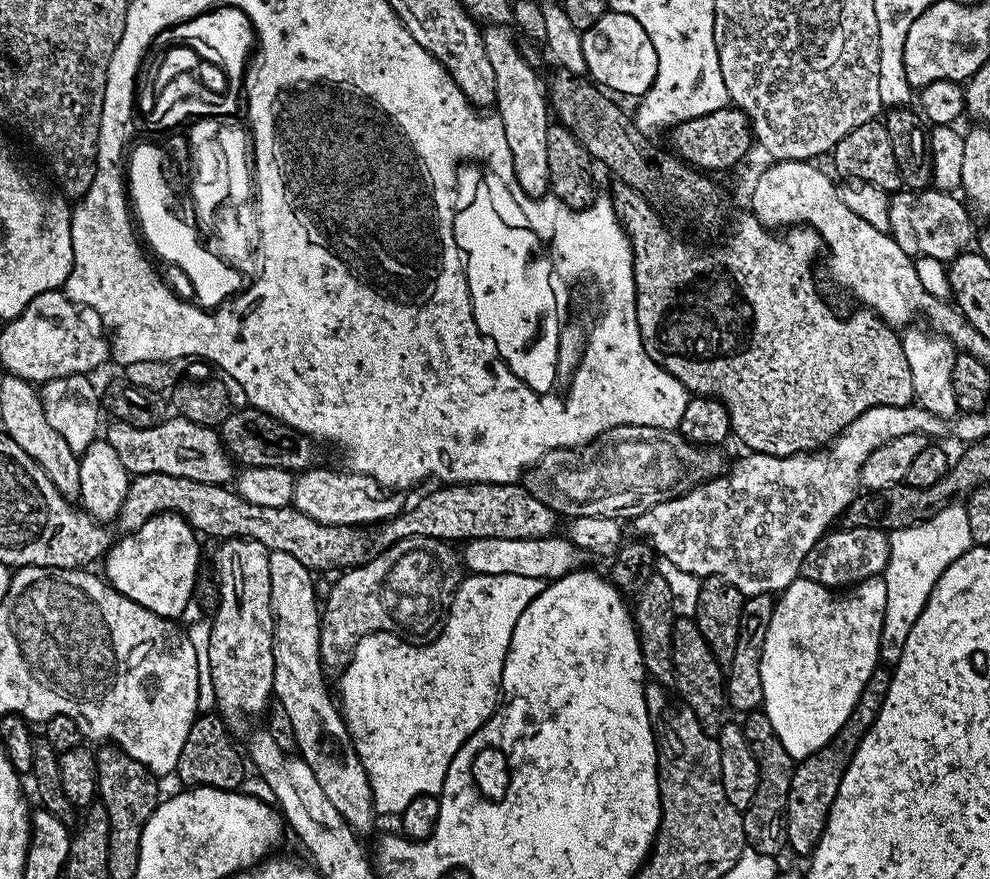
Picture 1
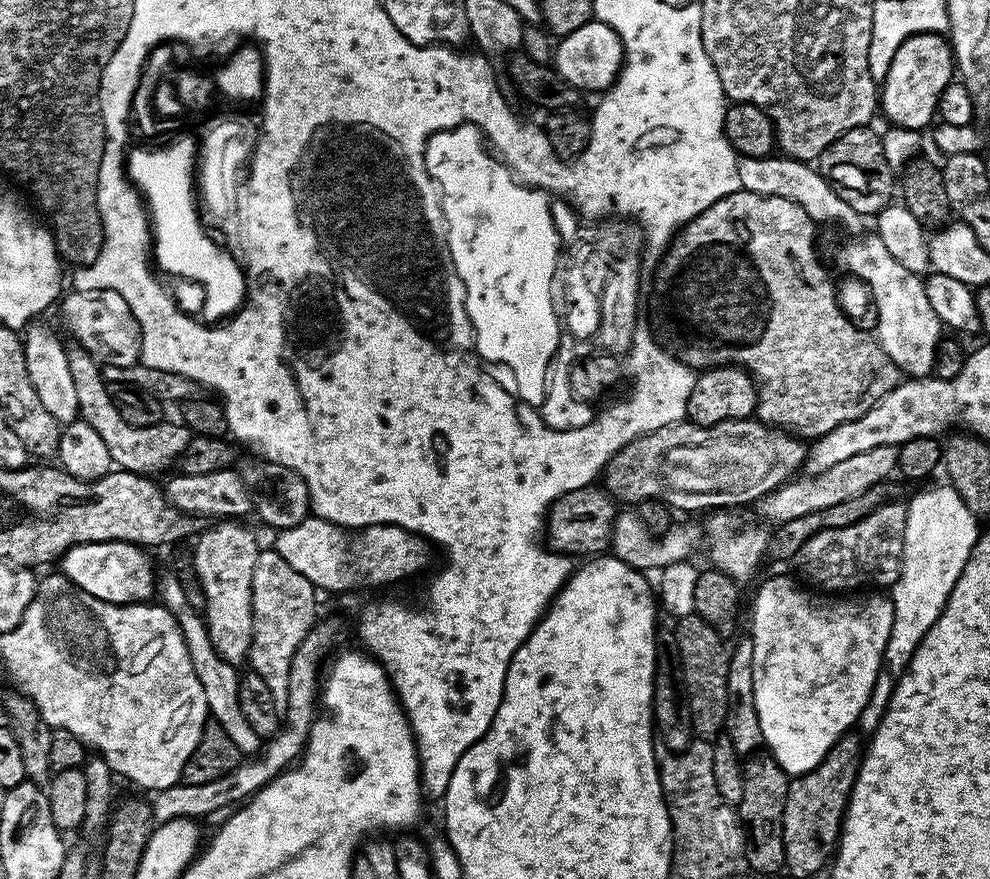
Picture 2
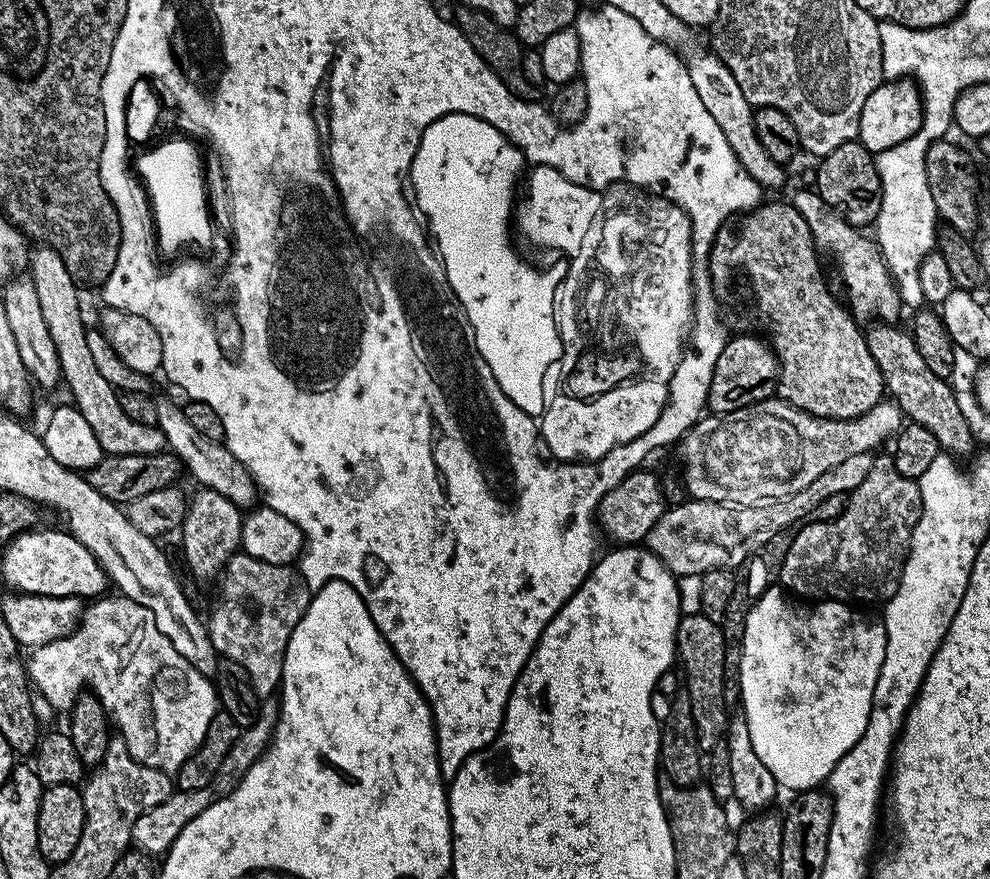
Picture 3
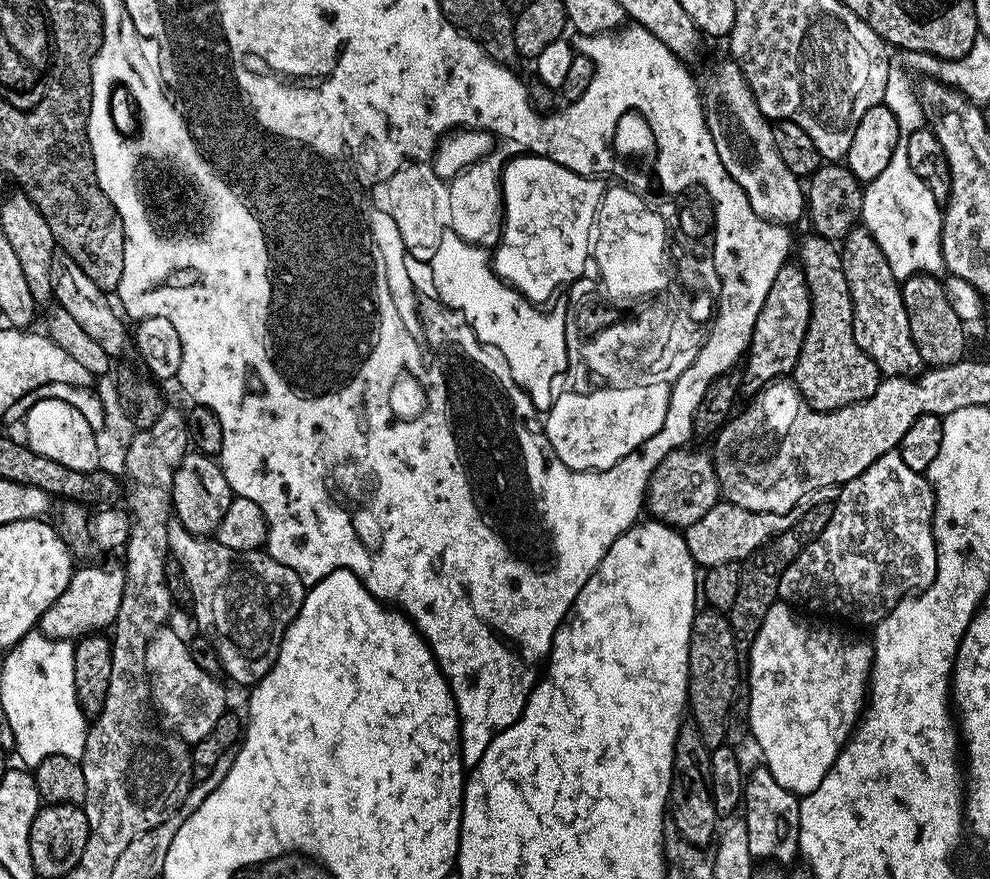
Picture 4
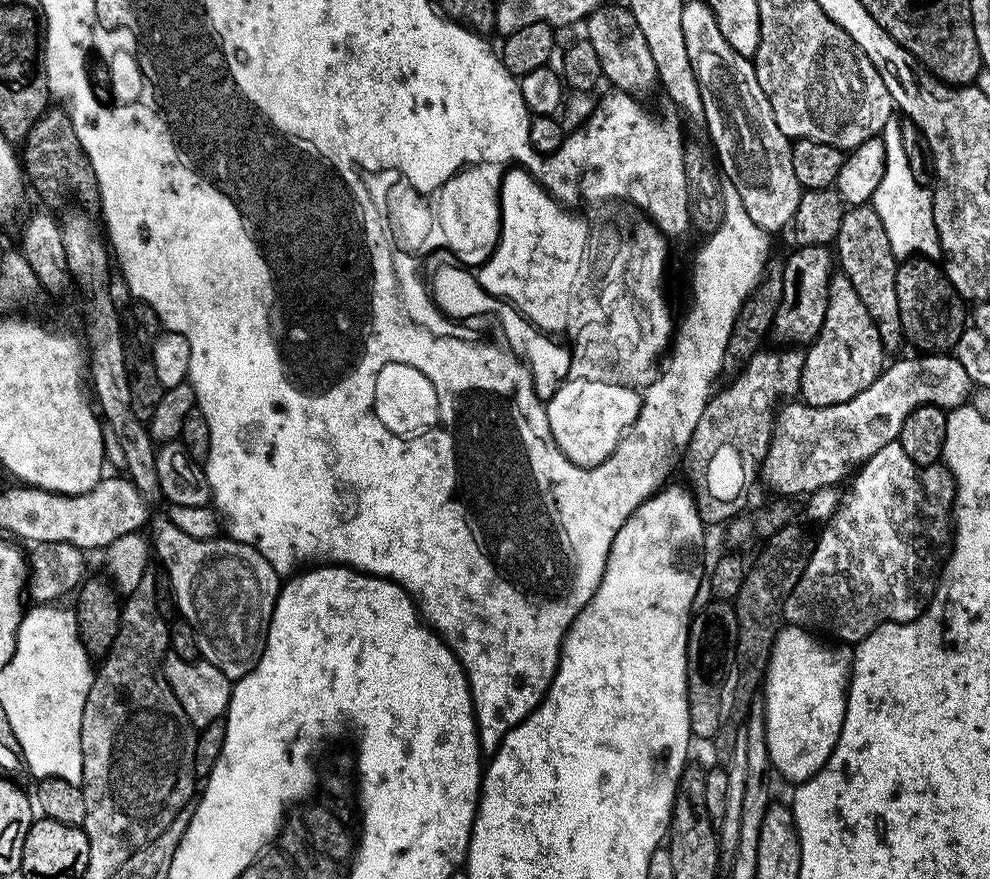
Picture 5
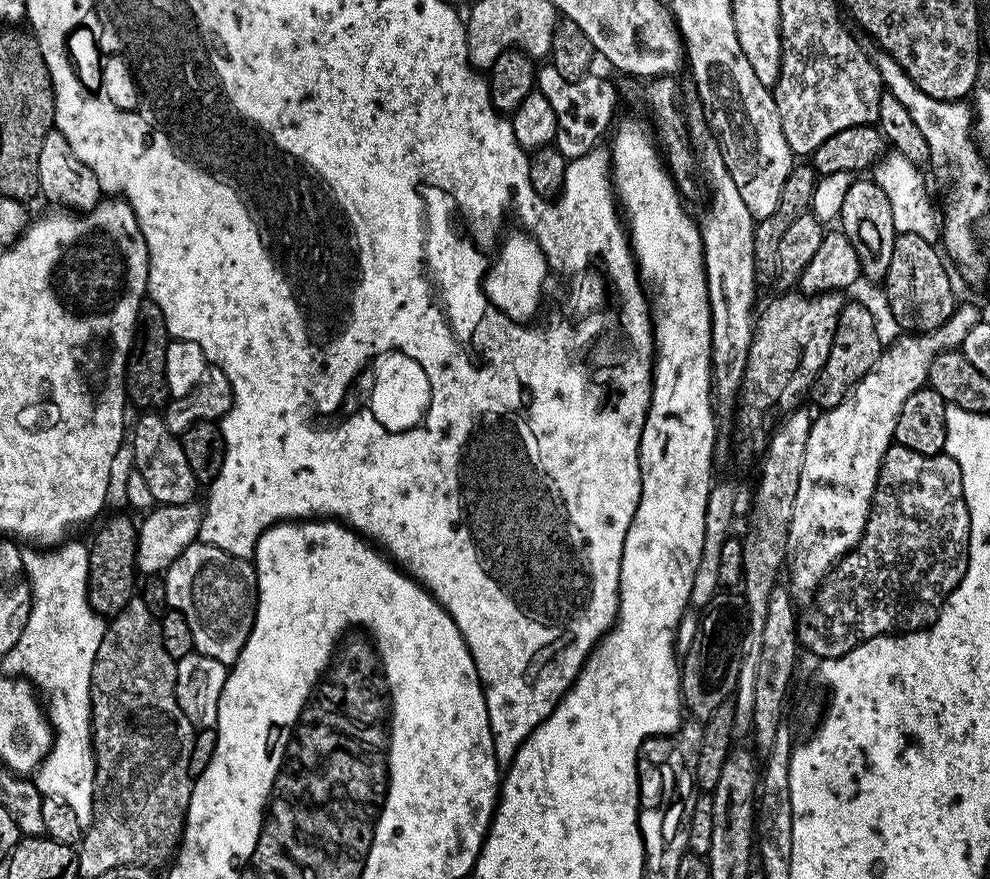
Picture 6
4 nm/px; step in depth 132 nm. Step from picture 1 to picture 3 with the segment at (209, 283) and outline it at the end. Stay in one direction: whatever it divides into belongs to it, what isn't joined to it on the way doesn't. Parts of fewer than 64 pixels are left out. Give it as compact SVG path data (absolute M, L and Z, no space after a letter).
M181 143L158 146L136 160L136 172L149 195L156 242L165 255L170 256L179 244L208 240L203 207L204 188L192 146Z

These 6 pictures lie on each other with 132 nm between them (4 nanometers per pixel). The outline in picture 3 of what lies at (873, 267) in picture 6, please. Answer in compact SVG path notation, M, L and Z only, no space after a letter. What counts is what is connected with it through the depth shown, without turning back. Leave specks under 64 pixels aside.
M877 323L877 328L867 329L868 349L878 362L878 370L884 379L887 395L897 404L901 413L911 423L926 426L934 438L938 438L941 449L948 454L968 452L972 448L972 428L952 393L951 383L938 378L938 374L930 371L922 354L918 354L918 346L914 342L911 331L904 332L895 323Z

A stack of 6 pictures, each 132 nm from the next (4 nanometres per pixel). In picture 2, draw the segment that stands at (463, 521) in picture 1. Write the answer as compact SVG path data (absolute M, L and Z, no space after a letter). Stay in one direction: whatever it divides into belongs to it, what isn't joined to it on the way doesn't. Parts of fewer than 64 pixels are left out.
M589 486L579 488L570 494L562 494L549 508L546 517L546 544L554 552L559 552L569 558L584 556L580 558L595 558L609 551L612 542L612 531L616 521L618 504L613 497L609 496L607 491L600 486Z

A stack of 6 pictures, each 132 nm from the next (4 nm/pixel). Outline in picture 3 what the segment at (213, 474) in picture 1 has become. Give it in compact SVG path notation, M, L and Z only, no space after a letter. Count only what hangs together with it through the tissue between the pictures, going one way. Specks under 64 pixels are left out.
M36 246L33 252L31 249L30 260L31 256L30 275L38 290L38 302L42 305L42 315L46 317L50 338L54 338L54 346L58 350L63 385L72 391L71 403L80 411L82 418L90 422L90 430L94 430L94 438L98 438L102 450L110 456L165 451L166 443L160 429L156 426L147 428L142 426L142 422L134 422L134 418L129 418L126 410L122 410L117 389L98 374L97 365L86 344L87 329L84 312L80 309L82 292L70 278L66 262L62 262L59 254L47 246Z

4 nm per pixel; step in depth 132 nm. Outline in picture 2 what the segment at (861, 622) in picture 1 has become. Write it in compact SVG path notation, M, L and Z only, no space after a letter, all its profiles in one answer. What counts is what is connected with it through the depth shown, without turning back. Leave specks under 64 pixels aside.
M772 576L756 592L756 605L752 608L752 633L750 639L754 646L754 706L758 710L758 726L762 730L762 744L765 749L782 766L788 777L801 776L818 766L822 758L857 723L862 710L868 704L874 690L876 675L882 670L886 642L894 626L894 606L891 599L884 594L813 594L803 587L795 588L784 576Z

